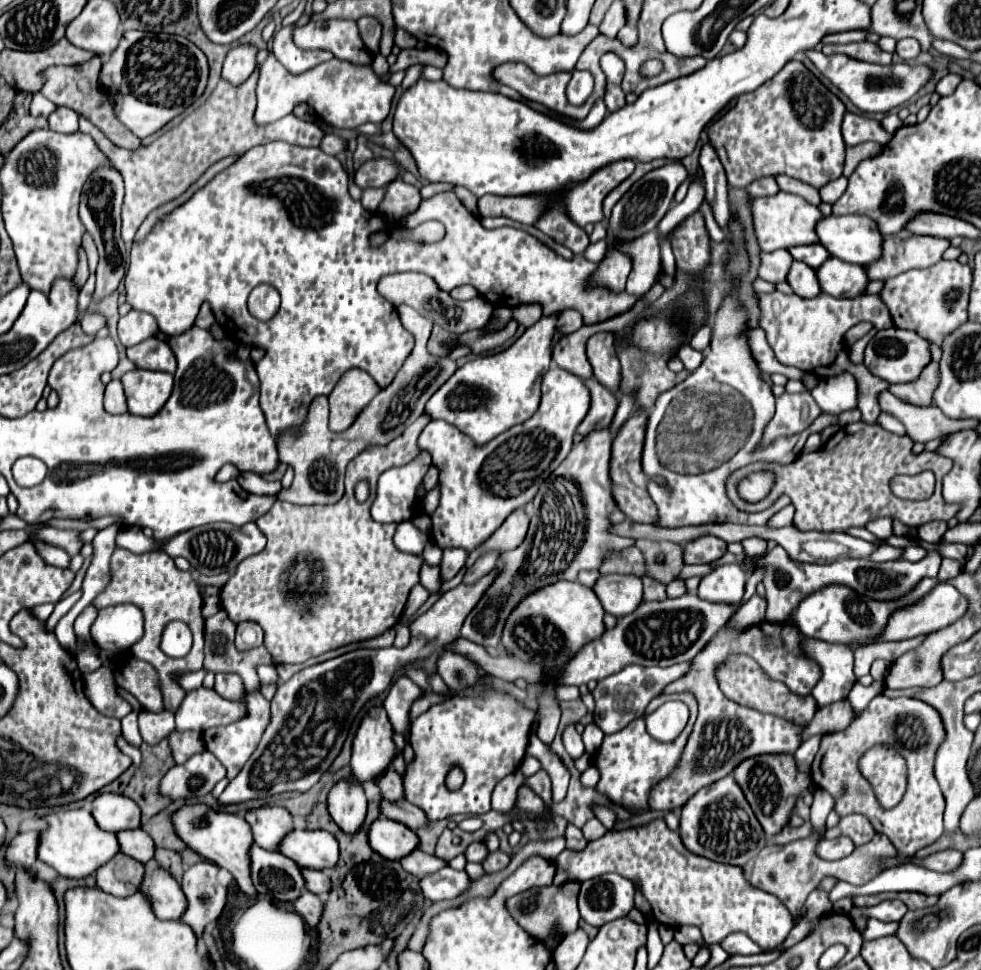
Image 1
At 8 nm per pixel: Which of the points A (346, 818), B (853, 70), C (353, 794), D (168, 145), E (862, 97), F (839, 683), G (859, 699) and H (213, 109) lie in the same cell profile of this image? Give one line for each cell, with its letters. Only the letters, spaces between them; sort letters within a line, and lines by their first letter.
A C
B E
D H
F
G

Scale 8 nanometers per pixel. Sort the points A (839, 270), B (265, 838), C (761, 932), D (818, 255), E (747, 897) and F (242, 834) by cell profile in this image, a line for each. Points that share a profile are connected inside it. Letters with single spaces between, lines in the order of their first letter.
A
B
C E
D
F

